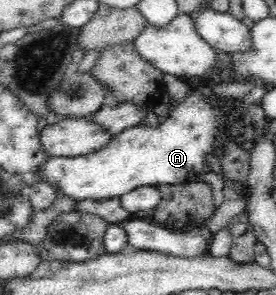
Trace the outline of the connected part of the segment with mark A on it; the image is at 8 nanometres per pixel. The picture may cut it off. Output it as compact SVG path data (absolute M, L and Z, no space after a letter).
M201 96L186 98L179 108L173 108L175 112L169 112L169 122L151 128L139 128L139 124L126 128L89 154L49 157L35 171L36 176L39 181L75 202L105 202L143 186L173 188L182 187L191 180L194 182L195 176L203 174L201 170L207 170L203 166L203 156L211 152L211 144L221 132L219 122L225 122L227 118L227 112L209 108L209 104L201 100Z

